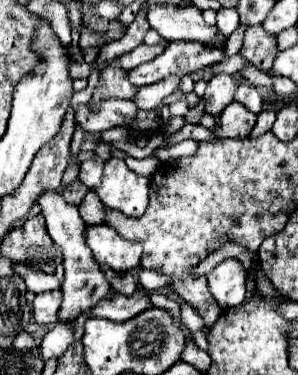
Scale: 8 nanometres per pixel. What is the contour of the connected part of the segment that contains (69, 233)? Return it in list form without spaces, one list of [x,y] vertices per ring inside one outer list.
[[[45,190],[39,196],[37,202],[41,206],[41,214],[47,220],[47,232],[49,232],[49,236],[53,238],[53,242],[63,252],[65,280],[63,280],[63,286],[61,286],[63,302],[61,302],[61,310],[59,310],[59,322],[67,322],[71,318],[77,318],[79,314],[83,314],[91,306],[95,306],[105,296],[111,296],[111,286],[105,280],[103,270],[95,262],[95,258],[91,254],[91,248],[85,242],[85,224],[83,224],[79,212],[77,212],[77,206],[67,204],[65,198],[63,198],[63,194],[55,192],[55,190]]]

